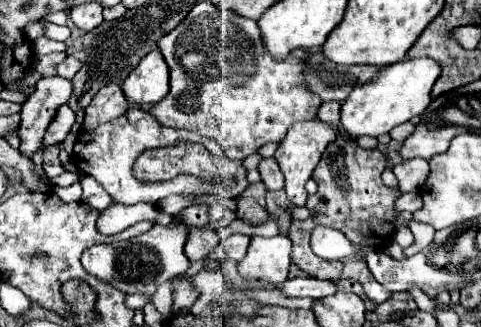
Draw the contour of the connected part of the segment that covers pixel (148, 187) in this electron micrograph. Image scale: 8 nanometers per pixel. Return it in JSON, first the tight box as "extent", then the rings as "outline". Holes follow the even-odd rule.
{"extent":[72,103,248,205],"outline":[[[136,103],[130,107],[130,113],[120,115],[120,117],[108,121],[108,123],[102,123],[96,129],[90,129],[90,131],[84,129],[78,135],[78,141],[74,145],[72,161],[74,161],[74,165],[78,167],[78,171],[82,175],[94,177],[112,195],[112,199],[116,199],[118,203],[124,203],[124,205],[156,203],[156,201],[160,201],[160,199],[164,199],[166,195],[172,195],[172,193],[184,193],[184,195],[190,195],[190,193],[212,193],[212,195],[218,195],[218,197],[236,199],[248,187],[242,163],[226,159],[222,155],[220,145],[214,139],[202,137],[196,131],[164,127],[154,115],[150,115],[148,111],[144,111]],[[180,139],[200,141],[212,153],[212,159],[216,159],[216,167],[218,167],[216,179],[206,181],[206,179],[200,179],[200,177],[194,177],[194,175],[178,175],[178,177],[174,177],[170,181],[156,181],[156,183],[136,179],[134,163],[142,155],[142,151],[152,149],[152,147],[168,147],[168,145],[174,145]]]}

